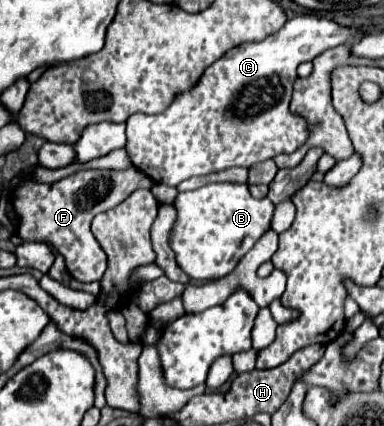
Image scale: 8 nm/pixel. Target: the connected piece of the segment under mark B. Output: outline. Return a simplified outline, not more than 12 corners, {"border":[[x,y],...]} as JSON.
{"border":[[247,185],[175,199],[171,247],[191,279],[231,273],[271,229]]}

